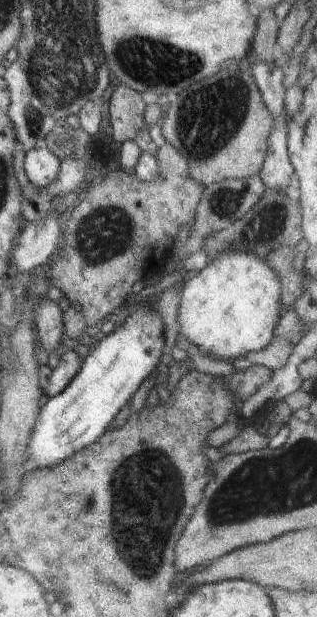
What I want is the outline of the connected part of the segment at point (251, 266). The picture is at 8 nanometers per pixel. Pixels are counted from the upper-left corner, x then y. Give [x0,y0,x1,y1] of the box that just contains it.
[178,250,285,361]

